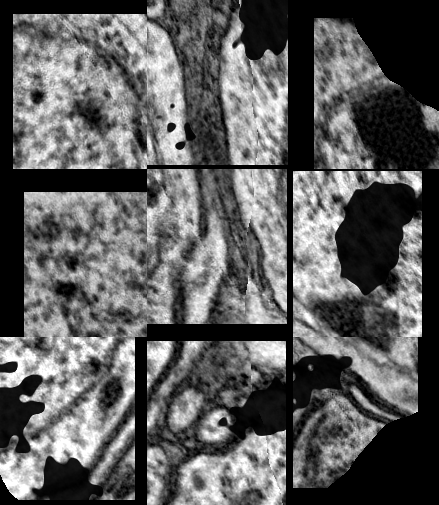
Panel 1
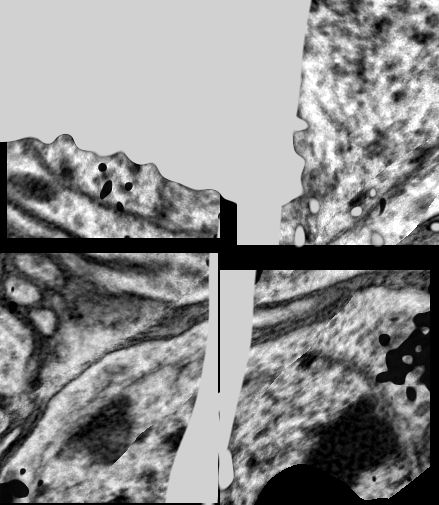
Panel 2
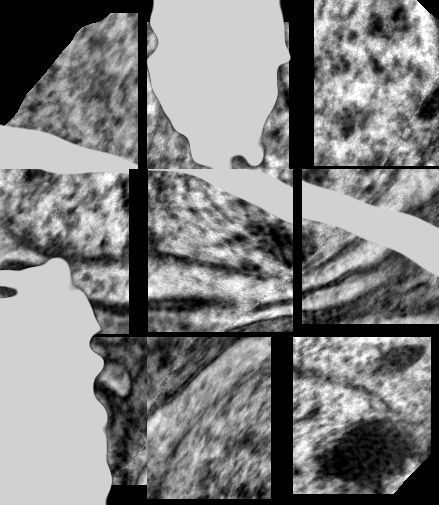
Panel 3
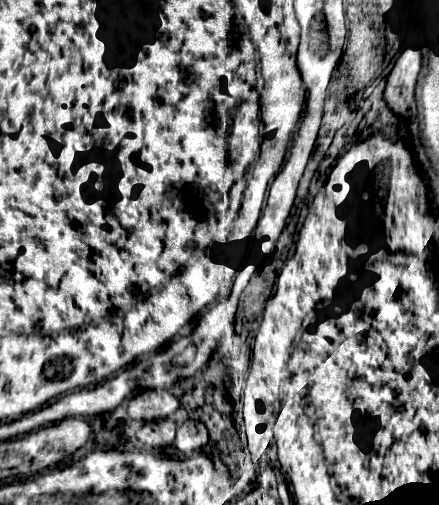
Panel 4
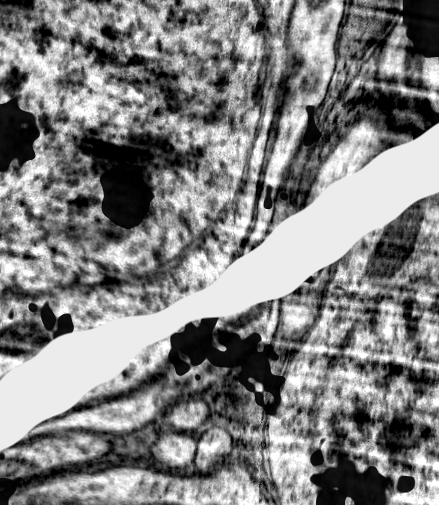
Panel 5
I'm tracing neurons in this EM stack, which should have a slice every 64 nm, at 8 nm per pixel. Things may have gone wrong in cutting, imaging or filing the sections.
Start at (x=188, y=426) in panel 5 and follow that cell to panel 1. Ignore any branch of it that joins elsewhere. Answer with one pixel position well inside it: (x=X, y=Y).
(x=186, y=406)

